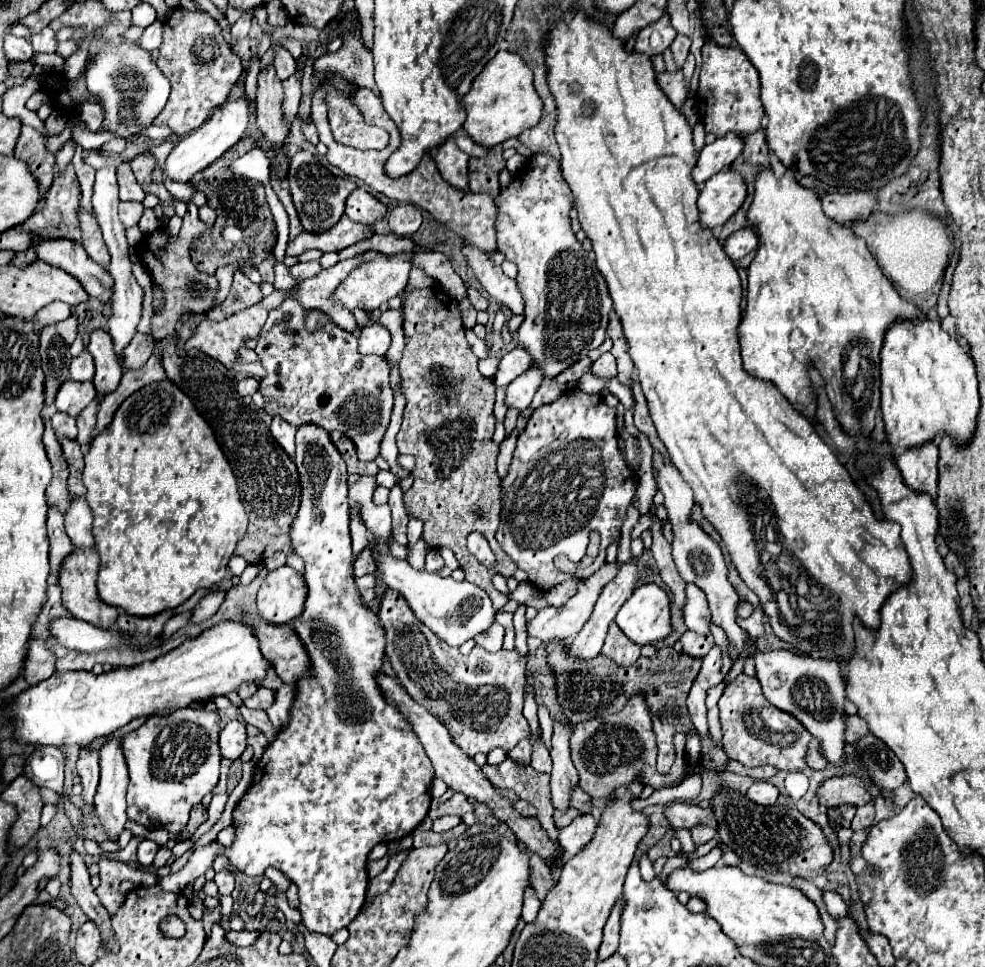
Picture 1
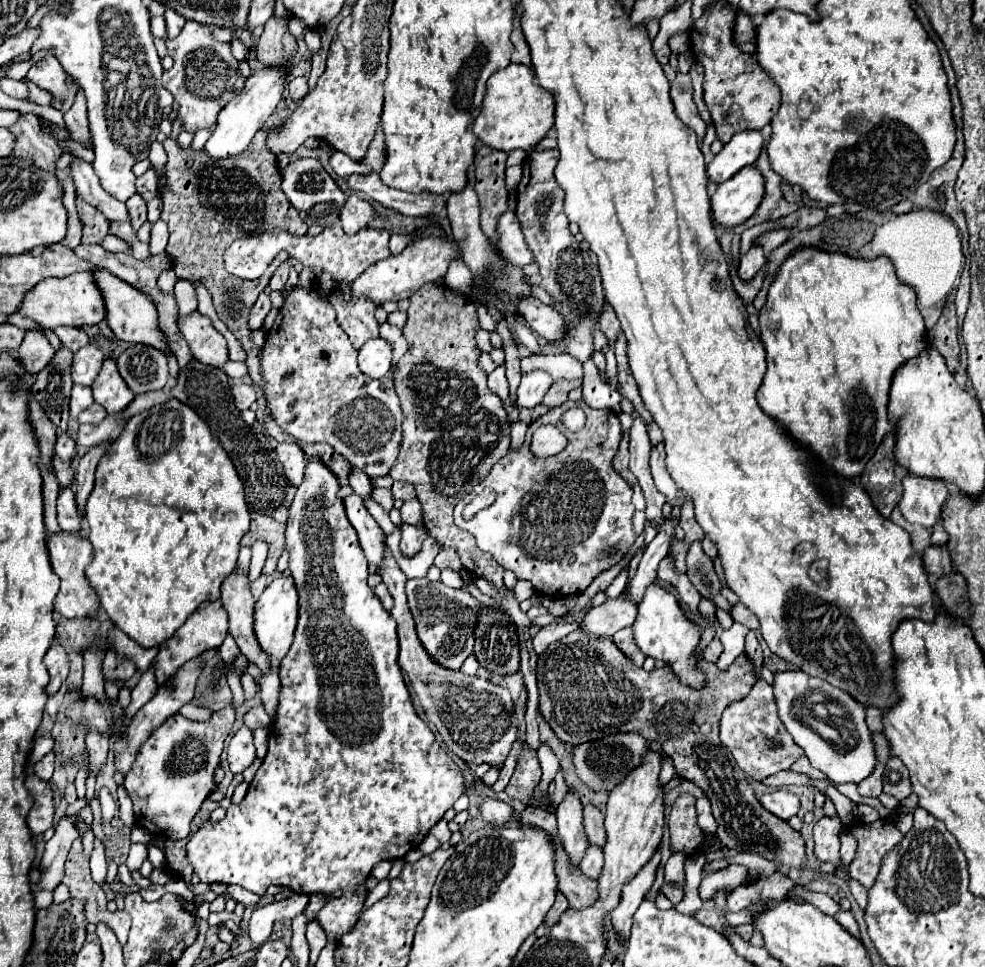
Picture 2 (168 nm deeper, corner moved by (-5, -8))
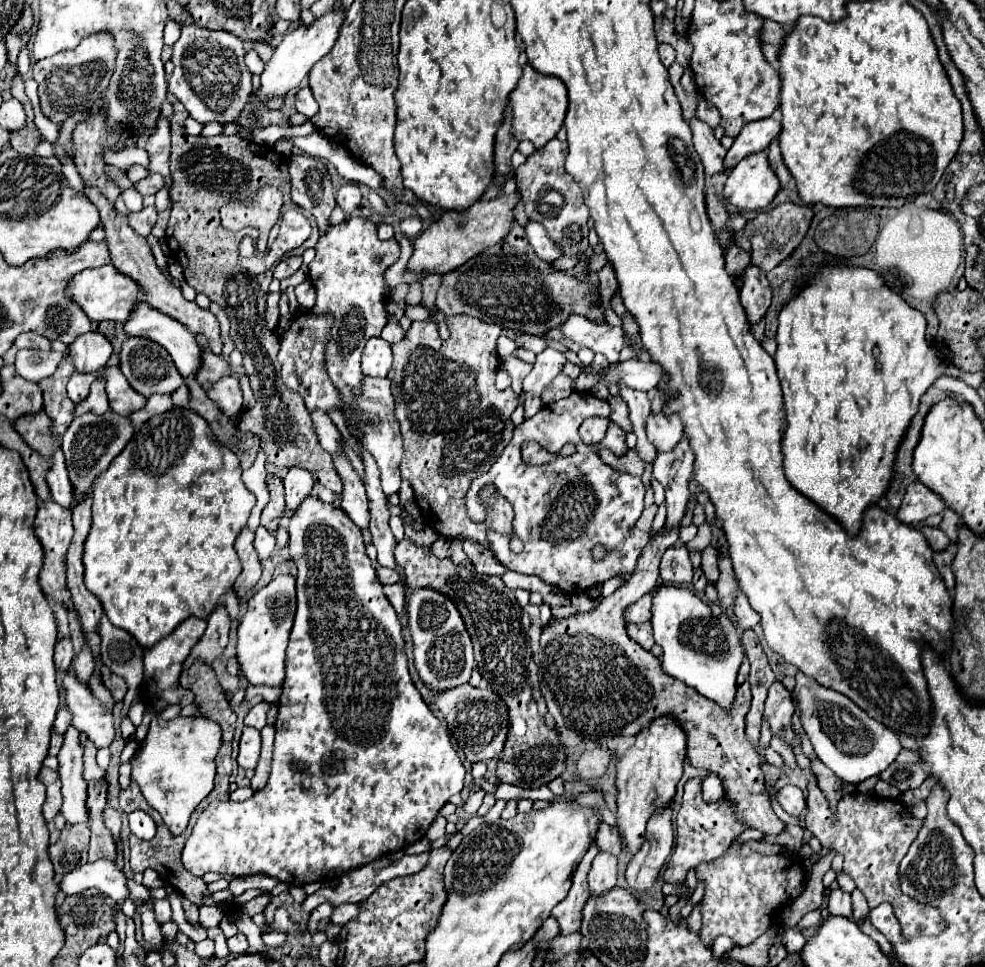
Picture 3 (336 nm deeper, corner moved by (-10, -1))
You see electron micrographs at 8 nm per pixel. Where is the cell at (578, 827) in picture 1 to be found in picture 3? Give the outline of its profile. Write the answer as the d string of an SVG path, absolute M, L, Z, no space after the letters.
M598 854L592 862L588 884L592 896L604 896L616 886L616 858L612 854Z

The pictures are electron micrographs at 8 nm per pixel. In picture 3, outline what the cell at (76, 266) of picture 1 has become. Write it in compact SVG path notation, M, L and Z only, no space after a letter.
M138 302L136 310L132 310L132 314L130 314L130 320L124 324L124 332L128 336L150 338L150 340L158 342L160 346L164 346L170 352L170 356L172 356L172 360L174 360L174 364L176 364L182 378L188 378L188 376L196 374L200 370L200 366L202 366L202 348L198 346L196 336L184 324L180 324L178 320L150 308L148 302Z

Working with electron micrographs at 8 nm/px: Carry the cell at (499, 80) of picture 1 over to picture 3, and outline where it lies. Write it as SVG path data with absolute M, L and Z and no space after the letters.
M530 64L522 66L522 78L514 92L510 94L510 108L512 108L512 120L514 120L514 136L518 140L530 140L536 148L546 146L548 140L556 138L558 130L564 124L566 110L568 110L568 96L566 86L558 78L546 78Z

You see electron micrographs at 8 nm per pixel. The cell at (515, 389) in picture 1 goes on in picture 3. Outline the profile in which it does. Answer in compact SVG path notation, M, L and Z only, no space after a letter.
M546 348L542 354L536 356L532 372L524 380L524 390L540 396L542 390L560 374L562 366L566 364L566 356L554 348Z

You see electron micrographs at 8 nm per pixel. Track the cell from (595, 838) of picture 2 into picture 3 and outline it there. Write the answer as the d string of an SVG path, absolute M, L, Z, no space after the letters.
M602 824L596 834L596 846L600 852L610 852L610 854L618 856L622 852L622 840L620 840L618 828Z

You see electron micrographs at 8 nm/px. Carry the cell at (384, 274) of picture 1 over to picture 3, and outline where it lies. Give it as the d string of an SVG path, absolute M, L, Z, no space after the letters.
M518 192L502 194L494 200L476 202L466 214L444 212L440 220L432 222L414 242L414 254L408 262L410 272L414 274L446 274L462 266L472 256L484 252L486 248L502 242L514 224L514 208L520 202Z

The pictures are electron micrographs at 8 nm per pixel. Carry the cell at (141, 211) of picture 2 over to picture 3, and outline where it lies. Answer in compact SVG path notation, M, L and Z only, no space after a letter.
M148 206L148 208L144 208L142 212L136 212L136 214L128 214L128 220L130 220L130 226L134 228L134 232L138 236L144 236L144 238L154 228L156 218L158 216L156 216L156 208L154 206Z

